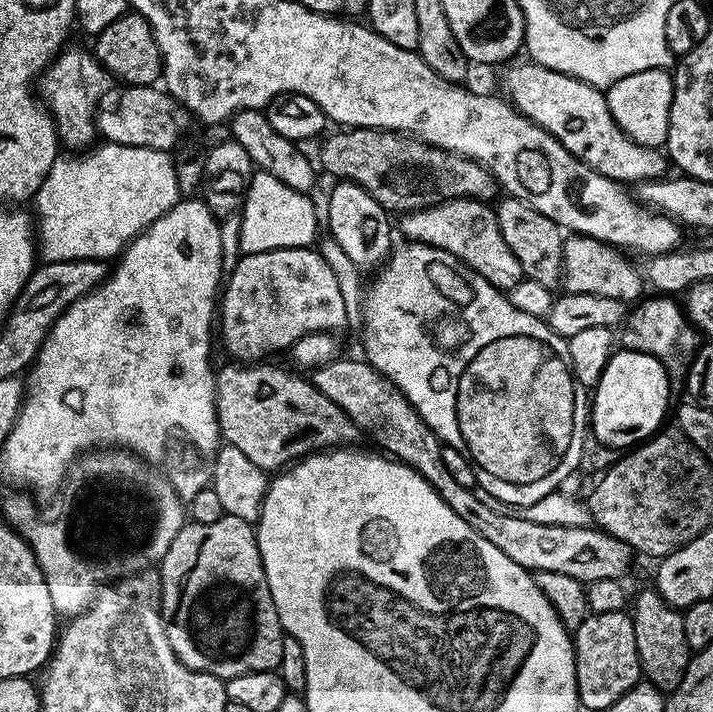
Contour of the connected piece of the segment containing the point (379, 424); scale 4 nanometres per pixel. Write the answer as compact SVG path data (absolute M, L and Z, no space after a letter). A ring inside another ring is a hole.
M363 358L344 359L334 359L326 366L315 369L310 376L313 386L322 394L326 394L326 398L330 398L330 402L334 402L334 406L341 408L360 427L361 433L365 437L373 436L387 455L399 460L402 464L409 464L414 471L422 474L422 478L426 478L426 482L430 482L430 486L440 495L442 502L446 502L446 506L450 506L450 510L454 510L454 514L458 514L458 518L462 518L462 522L466 522L466 526L470 526L470 530L478 530L478 534L482 534L482 538L486 538L486 542L498 546L498 550L502 550L502 554L506 554L506 558L518 562L518 566L527 568L533 574L537 572L570 574L570 578L580 581L585 586L598 582L602 578L611 580L624 578L628 567L632 564L634 553L632 547L623 544L618 538L592 526L542 525L538 522L527 521L519 514L511 516L508 513L511 511L508 510L492 510L485 503L478 502L473 489L462 486L462 482L458 482L454 479L454 474L450 474L446 462L442 459L442 450L445 445L434 434L434 430L430 430L430 426L426 426L426 422L418 414L418 410L414 410L410 401L367 360Z

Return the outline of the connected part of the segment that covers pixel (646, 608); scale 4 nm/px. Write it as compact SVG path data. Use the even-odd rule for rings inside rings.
M652 586L637 596L635 593L634 608L635 604L636 612L633 611L631 617L643 679L661 692L670 694L682 682L690 659L686 630L682 627L684 613L679 608L670 607Z

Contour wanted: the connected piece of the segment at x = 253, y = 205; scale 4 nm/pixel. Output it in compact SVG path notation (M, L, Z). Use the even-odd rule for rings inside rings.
M255 171L244 193L240 210L241 253L248 255L270 249L311 247L317 239L318 218L310 199L309 195L286 186L272 174Z

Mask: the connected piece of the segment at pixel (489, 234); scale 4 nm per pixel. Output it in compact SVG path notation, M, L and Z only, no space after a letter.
M441 200L428 208L419 208L417 212L405 212L399 217L398 228L405 232L412 242L429 244L438 250L447 250L454 254L466 266L473 268L486 282L495 288L509 290L524 279L522 266L518 266L518 258L514 258L514 250L506 246L506 238L502 238L502 230L498 230L496 213L483 200Z

